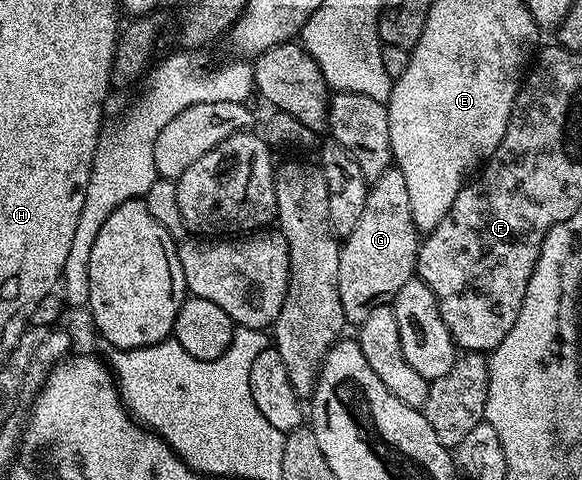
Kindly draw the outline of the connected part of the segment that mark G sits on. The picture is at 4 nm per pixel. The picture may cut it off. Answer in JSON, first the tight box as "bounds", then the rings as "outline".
{"bounds":[339,165,419,325],"outline":[[[391,165],[380,177],[369,183],[367,205],[363,205],[363,214],[359,216],[359,222],[355,225],[355,229],[351,229],[351,233],[344,236],[343,242],[341,243],[341,252],[339,253],[339,301],[343,301],[343,313],[345,314],[346,324],[360,325],[367,317],[367,313],[371,313],[371,309],[375,309],[384,303],[392,304],[393,298],[399,293],[399,289],[403,289],[403,285],[407,285],[407,281],[414,278],[417,270],[418,246],[419,232],[415,221],[411,217],[411,201],[407,201],[407,181],[403,181],[403,173],[401,170],[395,165]]]}

